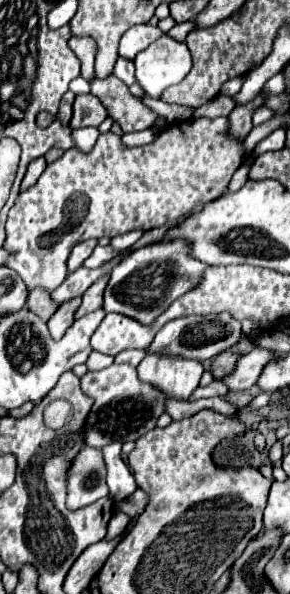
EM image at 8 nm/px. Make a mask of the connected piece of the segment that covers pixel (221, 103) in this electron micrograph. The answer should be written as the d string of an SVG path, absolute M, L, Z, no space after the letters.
M218 95L218 97L214 97L208 105L204 105L204 107L200 107L200 109L196 109L194 113L192 113L192 118L197 119L200 117L220 117L220 115L230 115L230 111L236 107L236 101L234 101L234 97L222 97L222 95Z

